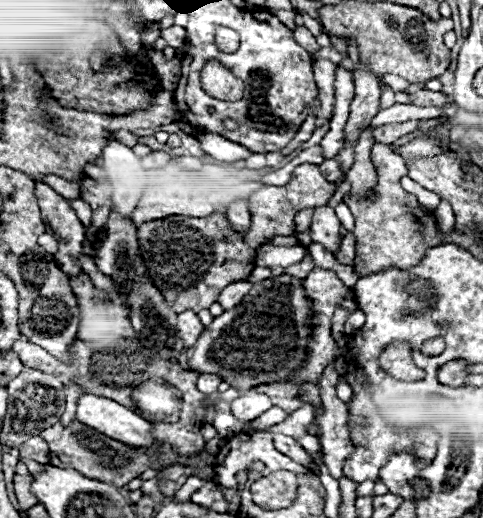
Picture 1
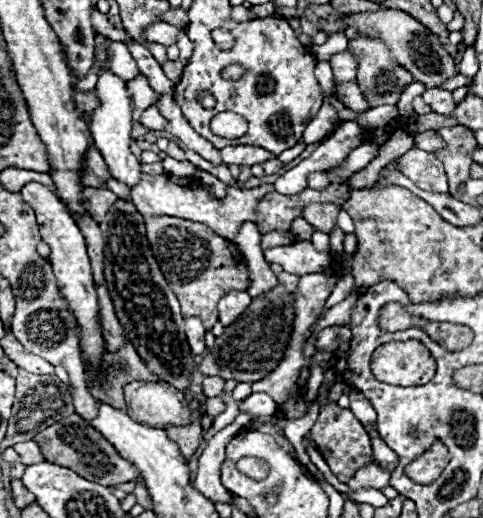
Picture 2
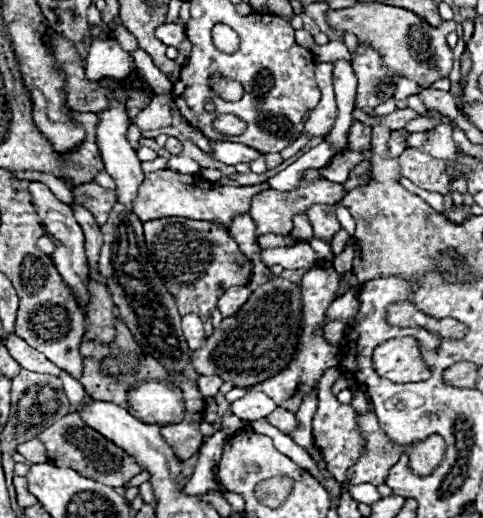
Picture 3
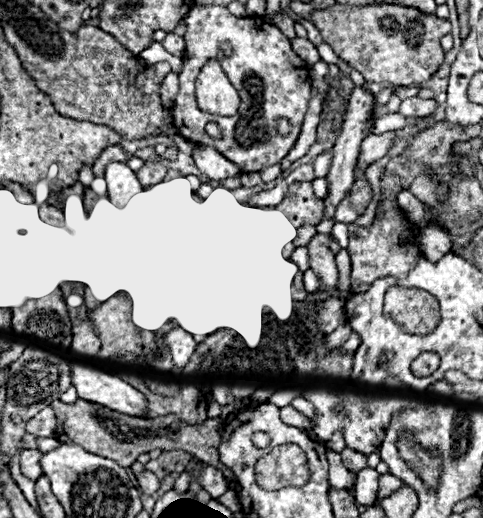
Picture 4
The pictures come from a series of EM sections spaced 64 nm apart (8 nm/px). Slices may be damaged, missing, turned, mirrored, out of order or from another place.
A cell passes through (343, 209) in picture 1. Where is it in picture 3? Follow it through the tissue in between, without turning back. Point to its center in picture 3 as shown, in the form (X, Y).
(346, 221)

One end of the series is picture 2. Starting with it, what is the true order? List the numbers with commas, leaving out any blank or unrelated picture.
2, 3, 1, 4

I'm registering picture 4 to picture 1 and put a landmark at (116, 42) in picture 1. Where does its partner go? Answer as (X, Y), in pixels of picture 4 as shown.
(114, 51)

